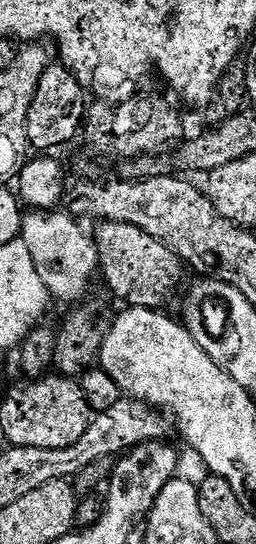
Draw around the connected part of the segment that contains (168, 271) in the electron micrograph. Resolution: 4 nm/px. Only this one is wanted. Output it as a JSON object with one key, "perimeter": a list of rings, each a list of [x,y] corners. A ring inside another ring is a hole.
{"perimeter":[[[101,221],[95,226],[94,240],[96,242],[96,253],[100,257],[99,272],[102,274],[102,281],[108,284],[108,289],[123,304],[137,309],[155,309],[157,311],[167,310],[167,305],[176,297],[176,288],[184,277],[184,265],[181,254],[163,245],[158,239],[146,235],[138,227],[121,221]]]}

